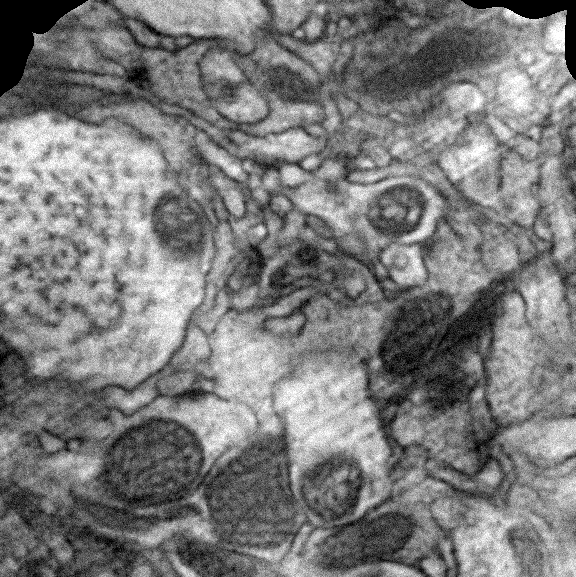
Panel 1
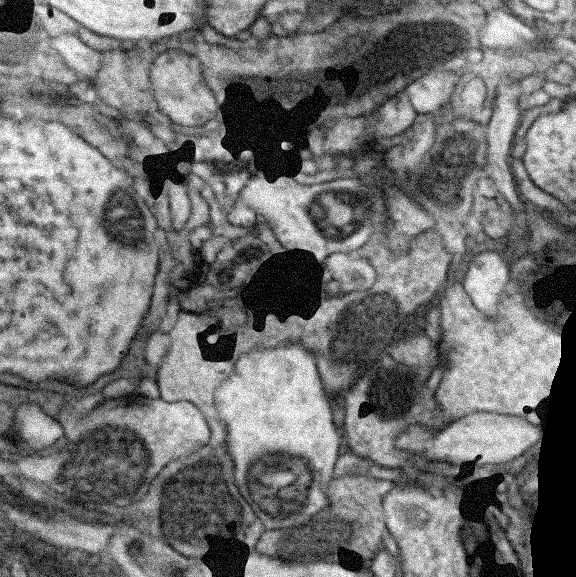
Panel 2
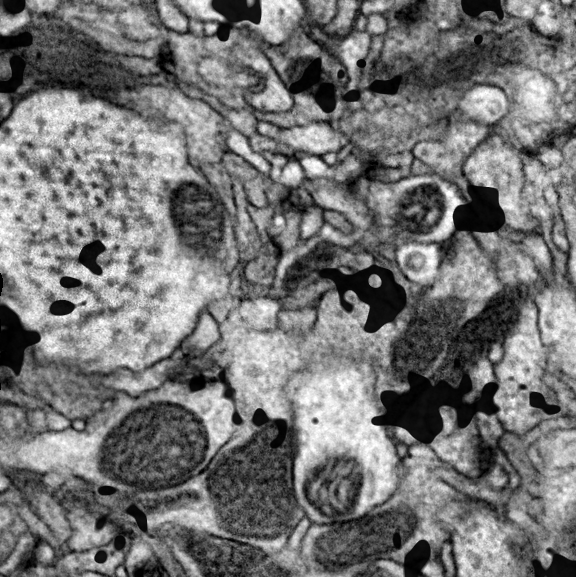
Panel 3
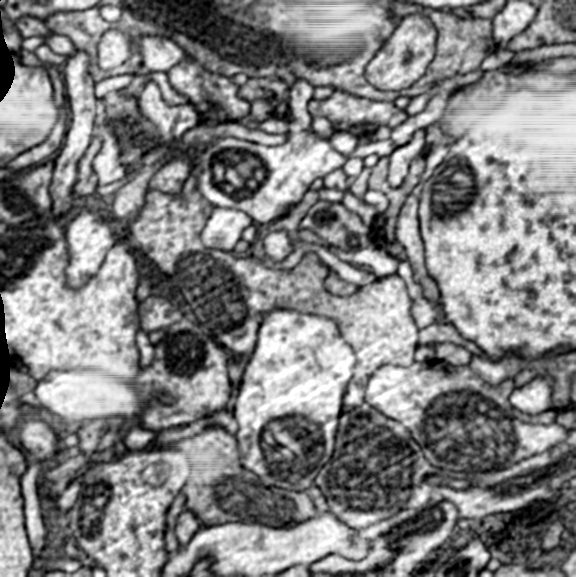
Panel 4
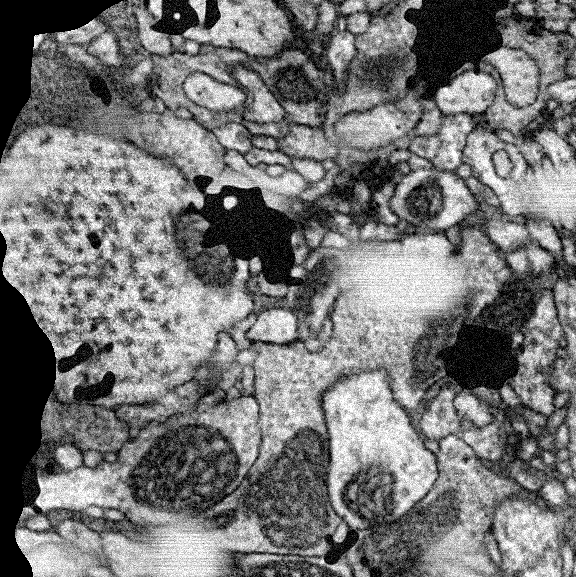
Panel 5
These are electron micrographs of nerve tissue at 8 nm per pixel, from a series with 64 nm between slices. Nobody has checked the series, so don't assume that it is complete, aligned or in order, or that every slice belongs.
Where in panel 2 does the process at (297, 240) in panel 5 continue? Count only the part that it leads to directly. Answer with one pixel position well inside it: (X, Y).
(201, 234)

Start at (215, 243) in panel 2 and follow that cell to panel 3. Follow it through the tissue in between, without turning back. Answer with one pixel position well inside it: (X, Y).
(312, 221)

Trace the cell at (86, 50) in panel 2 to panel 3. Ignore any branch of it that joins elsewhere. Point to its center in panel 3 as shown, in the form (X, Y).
(137, 25)

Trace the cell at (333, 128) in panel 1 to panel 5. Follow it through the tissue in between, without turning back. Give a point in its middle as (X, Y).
(342, 46)

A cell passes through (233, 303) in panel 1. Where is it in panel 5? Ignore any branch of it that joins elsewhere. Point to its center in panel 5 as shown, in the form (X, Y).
(75, 233)

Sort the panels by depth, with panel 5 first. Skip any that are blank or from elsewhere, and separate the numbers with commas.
5, 3, 1, 4, 2

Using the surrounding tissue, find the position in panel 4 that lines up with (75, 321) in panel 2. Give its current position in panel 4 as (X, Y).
(500, 289)

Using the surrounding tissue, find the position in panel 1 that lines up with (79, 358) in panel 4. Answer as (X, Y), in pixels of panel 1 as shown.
(546, 402)

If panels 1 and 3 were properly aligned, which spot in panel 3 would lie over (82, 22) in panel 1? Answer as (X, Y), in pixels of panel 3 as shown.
(114, 3)

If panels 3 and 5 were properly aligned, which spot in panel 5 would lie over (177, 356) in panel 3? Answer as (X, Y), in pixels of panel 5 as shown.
(198, 377)

